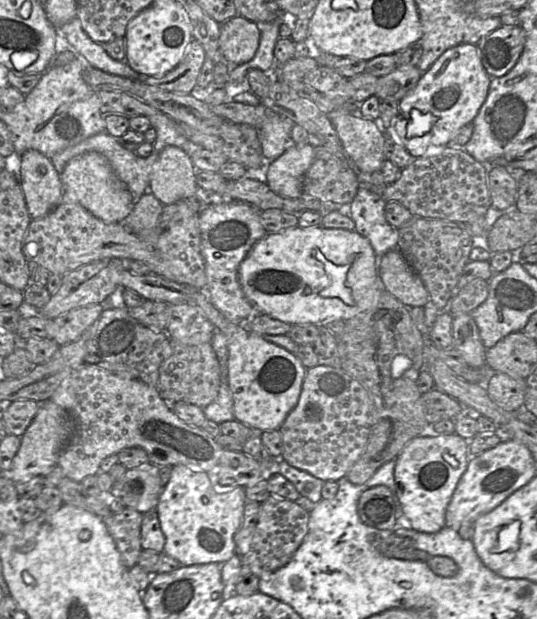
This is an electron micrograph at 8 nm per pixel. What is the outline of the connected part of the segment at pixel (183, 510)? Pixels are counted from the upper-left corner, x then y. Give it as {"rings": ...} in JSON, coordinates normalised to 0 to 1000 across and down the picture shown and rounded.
{"rings":[[[324,751],[315,777],[304,787],[289,821],[298,853],[307,868],[304,892],[331,906],[335,914],[406,910],[415,911],[438,895],[438,863],[451,848],[460,813],[456,788],[438,787],[408,796],[402,782],[382,763],[346,751]]]}

